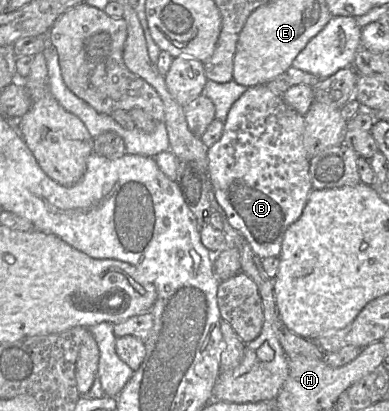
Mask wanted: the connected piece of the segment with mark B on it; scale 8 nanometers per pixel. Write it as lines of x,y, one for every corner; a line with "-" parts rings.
266,85
253,86
248,88
241,97
232,105
227,119
224,122
224,130
221,138
208,149
208,172
215,198
225,212
228,222
237,230
249,243
252,251
260,258
278,257
281,253
281,245
287,228
300,218
307,203
309,194
313,190
308,160
304,145
304,116
289,107
283,100
282,95
271,91

